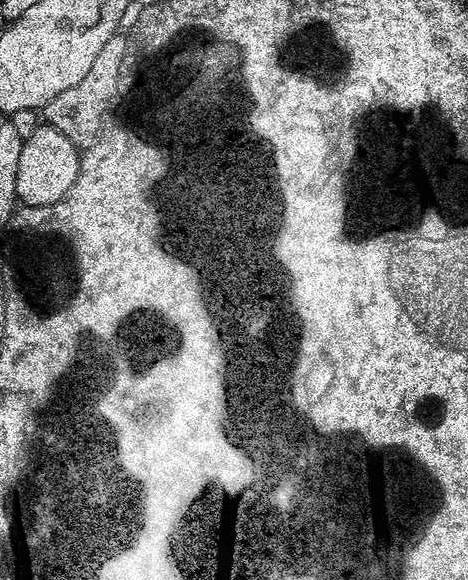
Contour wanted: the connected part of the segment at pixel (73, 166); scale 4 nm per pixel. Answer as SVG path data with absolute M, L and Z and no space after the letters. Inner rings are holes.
M39 126L28 139L23 140L21 157L17 161L16 200L25 207L53 205L53 201L61 201L77 181L80 158L80 148L75 147L61 129Z

